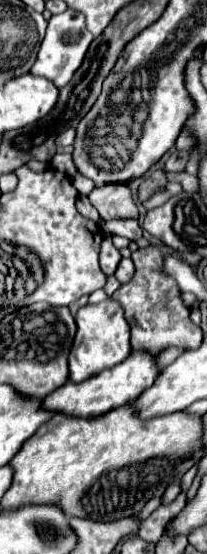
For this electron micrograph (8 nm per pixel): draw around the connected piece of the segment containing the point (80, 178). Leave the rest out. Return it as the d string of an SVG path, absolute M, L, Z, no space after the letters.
M77 172L73 176L73 185L77 189L80 195L89 195L89 193L95 188L95 184L92 180L83 176L81 173Z

